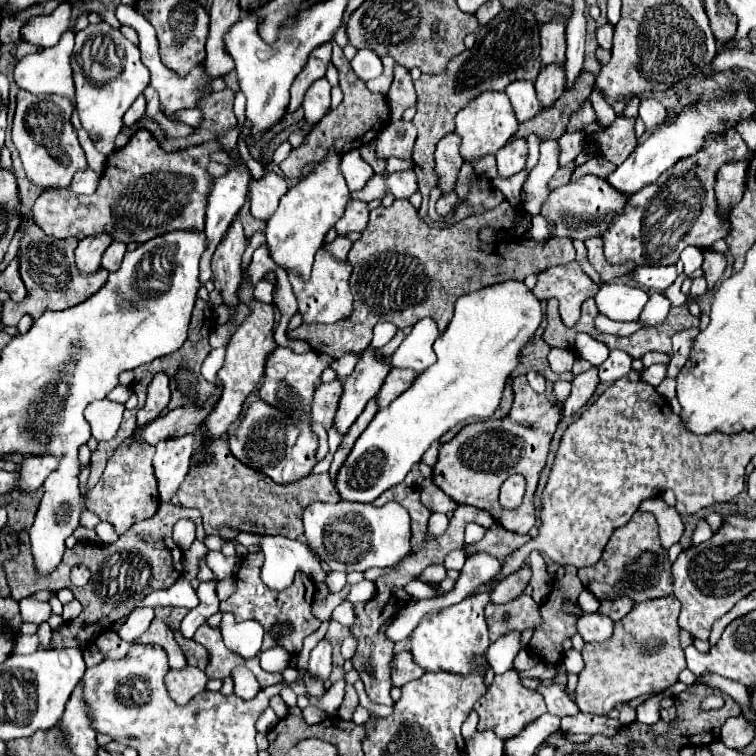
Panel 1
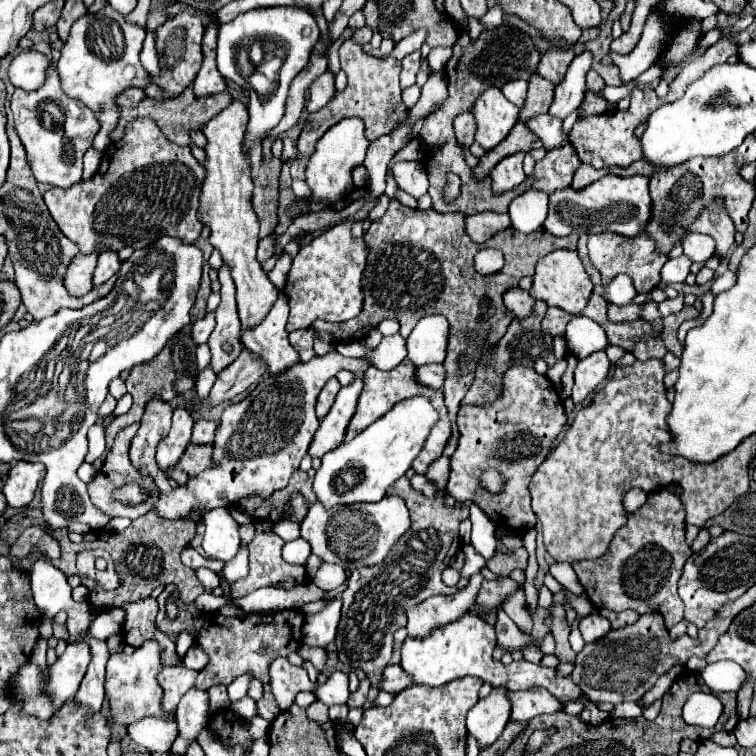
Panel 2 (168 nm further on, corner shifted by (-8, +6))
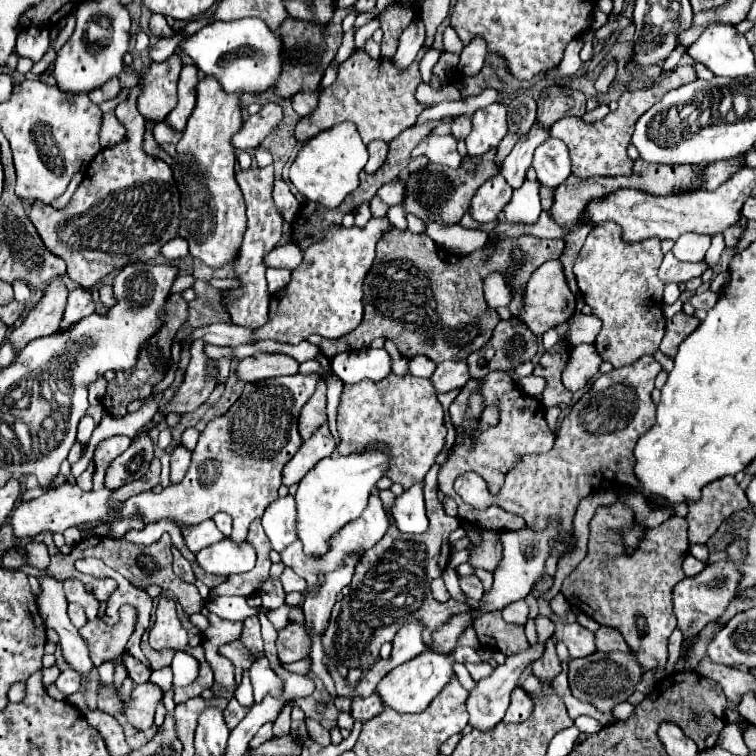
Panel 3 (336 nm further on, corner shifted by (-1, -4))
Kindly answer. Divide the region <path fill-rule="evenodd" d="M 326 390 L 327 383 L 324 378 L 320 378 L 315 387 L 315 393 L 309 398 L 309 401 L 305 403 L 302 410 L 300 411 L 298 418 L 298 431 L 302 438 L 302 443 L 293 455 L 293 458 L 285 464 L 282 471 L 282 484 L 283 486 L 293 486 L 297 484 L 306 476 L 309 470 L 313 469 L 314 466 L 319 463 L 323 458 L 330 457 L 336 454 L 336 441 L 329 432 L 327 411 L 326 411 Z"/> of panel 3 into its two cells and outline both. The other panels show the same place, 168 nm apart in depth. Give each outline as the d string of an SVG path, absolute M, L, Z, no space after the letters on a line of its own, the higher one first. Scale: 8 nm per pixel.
M320 378L316 384L315 393L300 411L297 428L302 441L312 438L313 433L328 422L326 390L327 383L324 378Z
M325 423L313 433L312 438L302 441L299 450L283 468L283 486L299 483L319 461L336 454L336 441L329 430L328 423Z

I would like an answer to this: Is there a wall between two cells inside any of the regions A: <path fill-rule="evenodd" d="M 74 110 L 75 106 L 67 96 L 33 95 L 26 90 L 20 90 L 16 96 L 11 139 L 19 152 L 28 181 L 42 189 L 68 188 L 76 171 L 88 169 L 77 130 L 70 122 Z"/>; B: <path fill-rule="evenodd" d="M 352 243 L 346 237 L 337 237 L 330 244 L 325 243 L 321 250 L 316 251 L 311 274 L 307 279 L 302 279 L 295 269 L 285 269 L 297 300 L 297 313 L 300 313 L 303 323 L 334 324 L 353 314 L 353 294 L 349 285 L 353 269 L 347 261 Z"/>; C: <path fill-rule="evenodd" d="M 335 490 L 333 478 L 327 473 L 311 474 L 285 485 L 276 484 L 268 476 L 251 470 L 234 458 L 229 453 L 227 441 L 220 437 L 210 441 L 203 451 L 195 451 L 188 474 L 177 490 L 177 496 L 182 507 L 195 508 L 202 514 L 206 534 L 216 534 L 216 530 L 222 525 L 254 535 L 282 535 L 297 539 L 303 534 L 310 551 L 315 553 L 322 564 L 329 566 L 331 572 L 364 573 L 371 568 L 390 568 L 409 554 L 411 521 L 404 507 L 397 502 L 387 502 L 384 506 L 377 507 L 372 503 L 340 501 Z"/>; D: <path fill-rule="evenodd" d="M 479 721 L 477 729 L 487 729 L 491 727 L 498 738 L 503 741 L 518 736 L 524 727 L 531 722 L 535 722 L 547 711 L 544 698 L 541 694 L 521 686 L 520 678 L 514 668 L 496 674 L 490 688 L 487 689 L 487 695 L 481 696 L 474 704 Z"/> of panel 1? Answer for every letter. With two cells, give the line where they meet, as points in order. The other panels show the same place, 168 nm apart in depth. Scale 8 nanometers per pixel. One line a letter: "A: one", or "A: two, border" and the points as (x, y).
A: one
B: two, border (323, 249), (336, 258), (346, 261)
C: two, border (339, 501), (312, 501), (301, 513), (300, 520), (303, 533)
D: one

